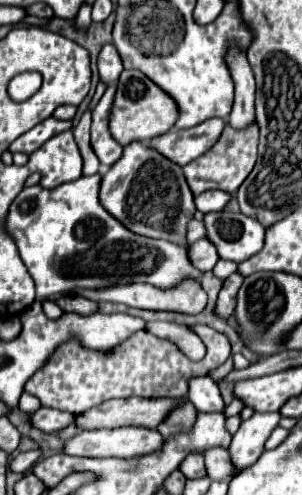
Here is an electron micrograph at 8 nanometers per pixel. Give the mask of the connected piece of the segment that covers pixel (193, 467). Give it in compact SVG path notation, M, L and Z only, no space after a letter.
M188 455L188 459L182 461L180 471L188 477L188 479L198 479L198 477L206 477L206 467L204 467L204 459L202 455Z

